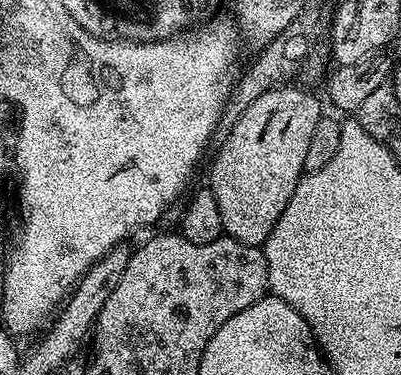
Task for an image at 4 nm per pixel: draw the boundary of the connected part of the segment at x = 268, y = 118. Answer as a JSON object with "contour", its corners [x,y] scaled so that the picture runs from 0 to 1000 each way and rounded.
{"contour":[[[741,227],[676,237],[616,280],[606,312],[559,363],[521,456],[519,496],[546,544],[561,627],[618,659],[658,653],[706,579],[736,493],[763,464],[766,397],[786,333],[805,315],[798,269],[776,245],[731,229]]]}

